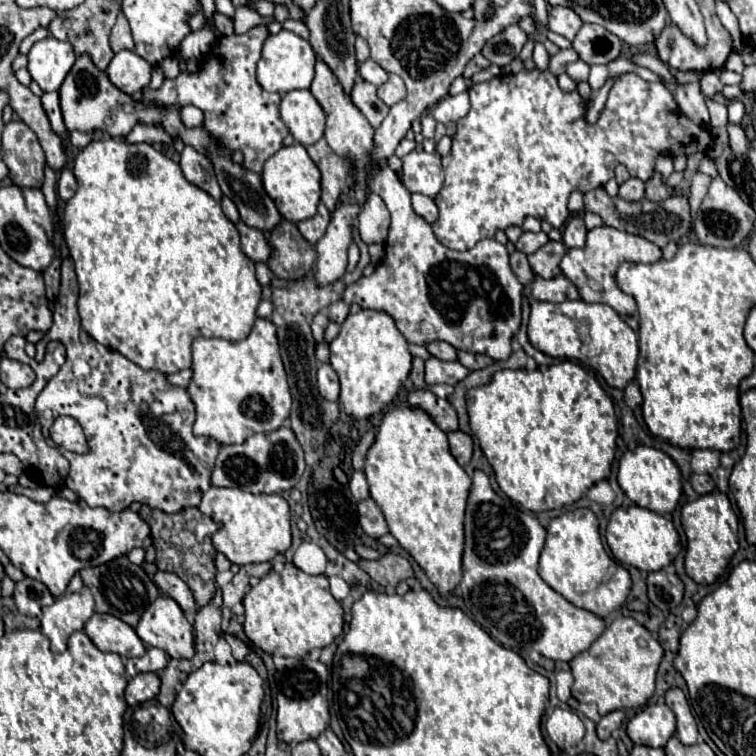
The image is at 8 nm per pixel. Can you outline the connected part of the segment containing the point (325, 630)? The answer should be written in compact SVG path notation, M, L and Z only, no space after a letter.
M291 562L281 572L271 570L243 598L247 638L267 654L303 658L315 648L329 646L343 630L341 602L329 592L327 576L309 576Z

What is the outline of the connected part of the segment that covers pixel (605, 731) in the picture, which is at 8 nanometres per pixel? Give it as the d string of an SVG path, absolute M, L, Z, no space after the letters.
M615 710L615 712L609 712L609 714L601 716L601 720L599 720L599 724L597 724L597 736L599 736L601 740L611 738L611 736L619 730L623 718L625 718L625 712L623 712L623 710Z

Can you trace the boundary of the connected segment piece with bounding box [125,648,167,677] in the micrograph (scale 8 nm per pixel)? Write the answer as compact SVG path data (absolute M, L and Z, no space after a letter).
M147 648L147 652L143 656L126 660L126 672L129 665L134 666L136 670L134 674L128 672L130 677L143 672L159 672L167 666L167 654L163 654L163 650L159 650L159 648Z

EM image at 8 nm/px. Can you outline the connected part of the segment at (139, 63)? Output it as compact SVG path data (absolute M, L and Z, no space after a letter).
M121 50L113 56L107 68L109 80L125 94L143 90L151 80L151 66L131 50Z

